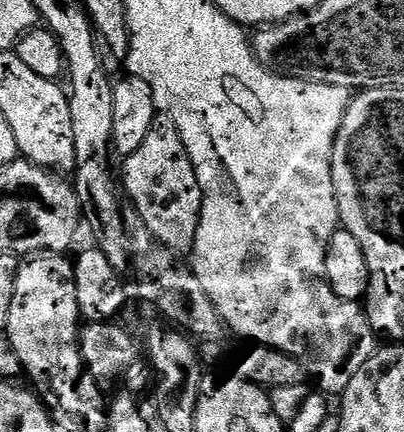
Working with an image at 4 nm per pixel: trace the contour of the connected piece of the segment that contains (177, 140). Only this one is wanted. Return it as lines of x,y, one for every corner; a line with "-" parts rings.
157,114
152,121
152,129
148,129
148,137
136,149
136,153
125,156
120,171
120,183
124,195
131,199
133,210
140,213
144,225
151,230
152,235
175,253
189,252
196,241
196,229
202,220
202,190
196,177
196,169
188,157
188,149
184,149
184,141
180,137
180,129
176,129
176,121
164,114

